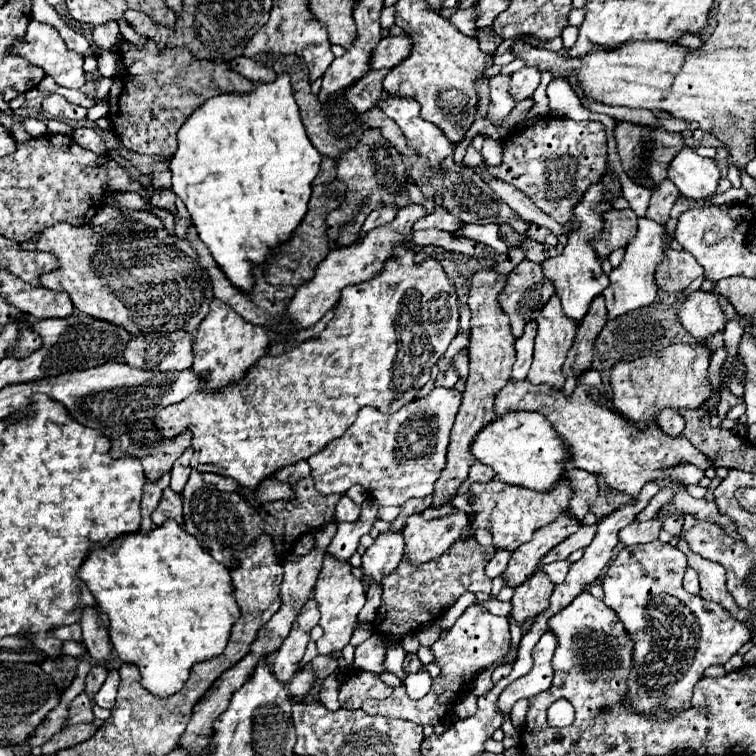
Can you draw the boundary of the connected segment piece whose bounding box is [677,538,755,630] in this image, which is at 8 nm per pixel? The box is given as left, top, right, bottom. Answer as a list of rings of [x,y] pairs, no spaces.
[[[679,538],[677,548],[689,558],[689,566],[691,566],[693,570],[697,570],[697,574],[699,574],[699,580],[701,580],[701,598],[703,598],[703,600],[709,600],[709,602],[721,604],[727,612],[731,612],[731,616],[733,616],[735,620],[739,620],[739,622],[745,624],[749,630],[753,630],[753,628],[755,628],[755,624],[753,624],[753,614],[747,612],[747,610],[743,610],[743,608],[739,608],[739,606],[735,604],[733,596],[731,596],[731,594],[727,592],[727,588],[725,588],[725,568],[721,568],[717,562],[705,560],[705,558],[701,558],[699,554],[695,554],[683,538]]]

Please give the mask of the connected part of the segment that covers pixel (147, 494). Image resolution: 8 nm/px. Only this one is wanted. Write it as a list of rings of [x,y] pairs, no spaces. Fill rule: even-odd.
[[[165,474],[161,480],[157,482],[147,482],[143,486],[143,500],[141,500],[141,516],[143,516],[143,522],[141,522],[141,532],[147,534],[153,530],[153,522],[151,522],[151,512],[157,508],[159,500],[161,500],[161,494],[163,490],[169,486],[169,474]]]

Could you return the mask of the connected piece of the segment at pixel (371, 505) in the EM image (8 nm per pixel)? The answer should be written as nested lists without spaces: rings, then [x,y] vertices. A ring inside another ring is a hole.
[[[365,500],[361,508],[361,518],[357,522],[337,524],[337,534],[333,536],[327,554],[339,562],[347,562],[357,550],[361,536],[373,528],[373,522],[377,520],[377,512],[379,512],[379,504],[375,500]]]

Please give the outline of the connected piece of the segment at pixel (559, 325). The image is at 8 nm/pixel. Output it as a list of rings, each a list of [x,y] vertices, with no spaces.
[[[551,296],[547,306],[541,310],[539,318],[537,318],[537,324],[539,324],[539,332],[537,332],[537,338],[535,338],[535,354],[533,354],[533,366],[527,374],[527,380],[531,384],[547,384],[549,388],[553,390],[563,390],[565,386],[565,376],[561,372],[561,366],[565,362],[565,356],[571,348],[571,340],[575,338],[575,332],[577,332],[577,324],[563,316],[561,312],[561,304],[559,304],[559,298],[557,296]]]

